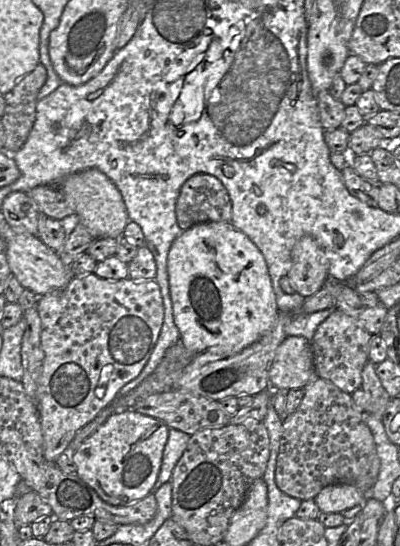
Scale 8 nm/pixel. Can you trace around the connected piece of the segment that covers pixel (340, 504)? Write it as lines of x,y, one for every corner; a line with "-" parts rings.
333,484
324,487
313,499
324,513
342,513
358,504
364,506
366,495
348,484

